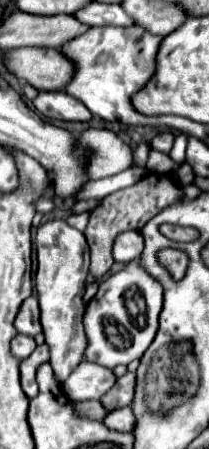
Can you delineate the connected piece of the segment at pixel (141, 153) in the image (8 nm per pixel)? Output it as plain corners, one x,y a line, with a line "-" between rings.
139,143
139,145
135,147
135,161
133,161
133,167
141,167
141,169
145,169
149,151
151,151
151,147
149,147
147,143

